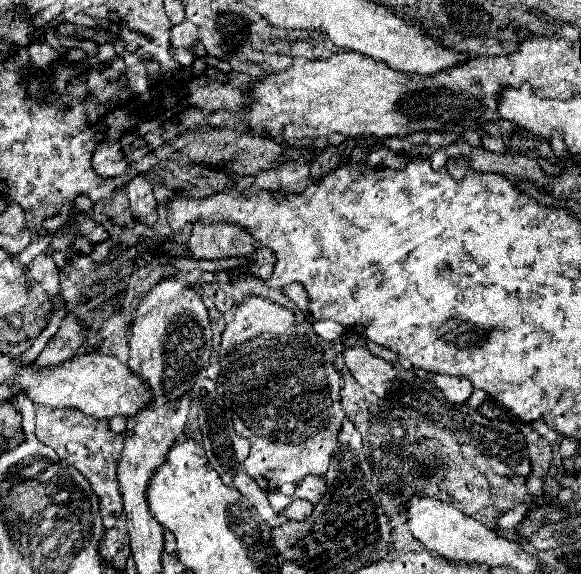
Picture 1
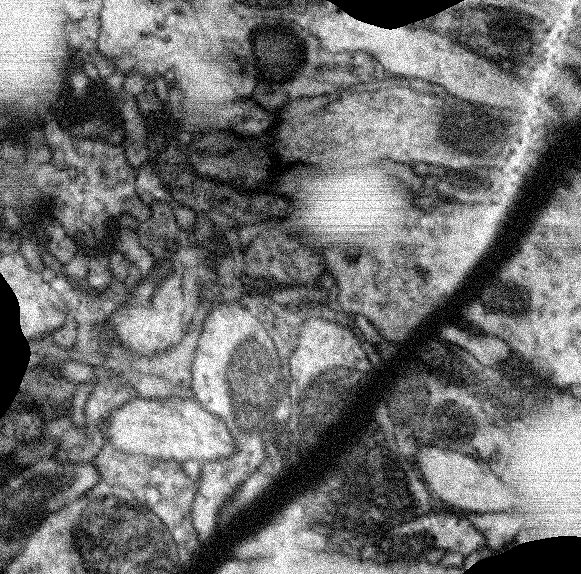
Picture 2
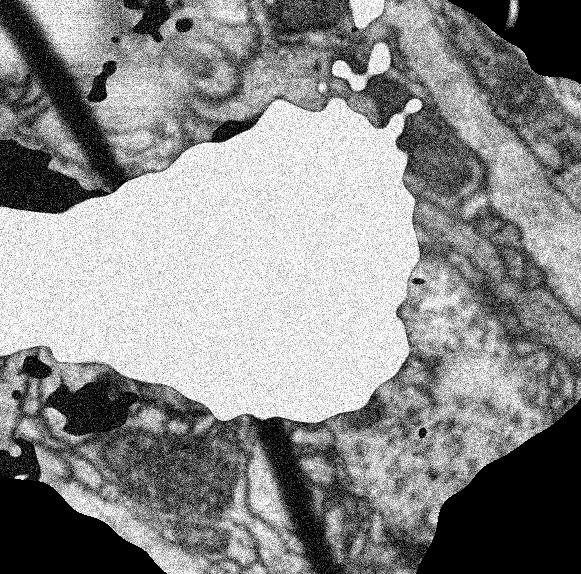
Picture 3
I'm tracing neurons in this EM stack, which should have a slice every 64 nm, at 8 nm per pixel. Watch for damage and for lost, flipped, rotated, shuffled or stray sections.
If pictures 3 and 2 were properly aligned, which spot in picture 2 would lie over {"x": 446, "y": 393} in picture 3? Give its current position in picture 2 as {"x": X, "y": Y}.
{"x": 572, "y": 254}

